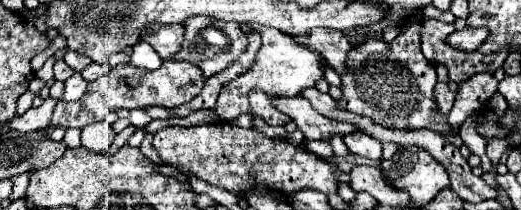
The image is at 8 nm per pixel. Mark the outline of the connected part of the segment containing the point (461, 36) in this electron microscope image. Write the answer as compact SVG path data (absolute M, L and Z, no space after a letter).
M467 27L463 31L455 31L453 35L449 35L449 45L461 51L477 51L485 43L489 33L491 31L487 27Z

